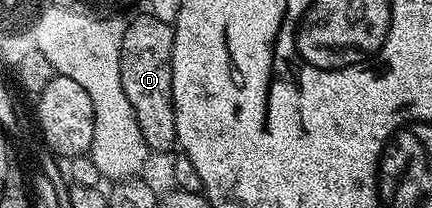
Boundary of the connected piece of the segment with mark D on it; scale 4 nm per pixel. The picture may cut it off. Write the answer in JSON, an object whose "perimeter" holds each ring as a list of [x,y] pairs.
{"perimeter":[[[141,19],[134,23],[126,38],[126,48],[121,49],[120,77],[124,85],[124,94],[132,104],[132,113],[136,113],[136,125],[144,137],[150,151],[170,151],[177,144],[176,113],[172,97],[172,49],[174,48],[173,26],[162,26],[154,19]]]}

